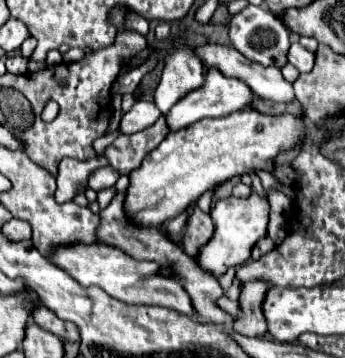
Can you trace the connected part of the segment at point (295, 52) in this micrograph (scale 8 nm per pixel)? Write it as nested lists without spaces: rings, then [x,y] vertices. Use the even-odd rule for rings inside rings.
[[[292,43],[290,51],[288,51],[288,61],[300,71],[300,73],[308,73],[314,67],[314,53],[306,51],[300,43]]]

